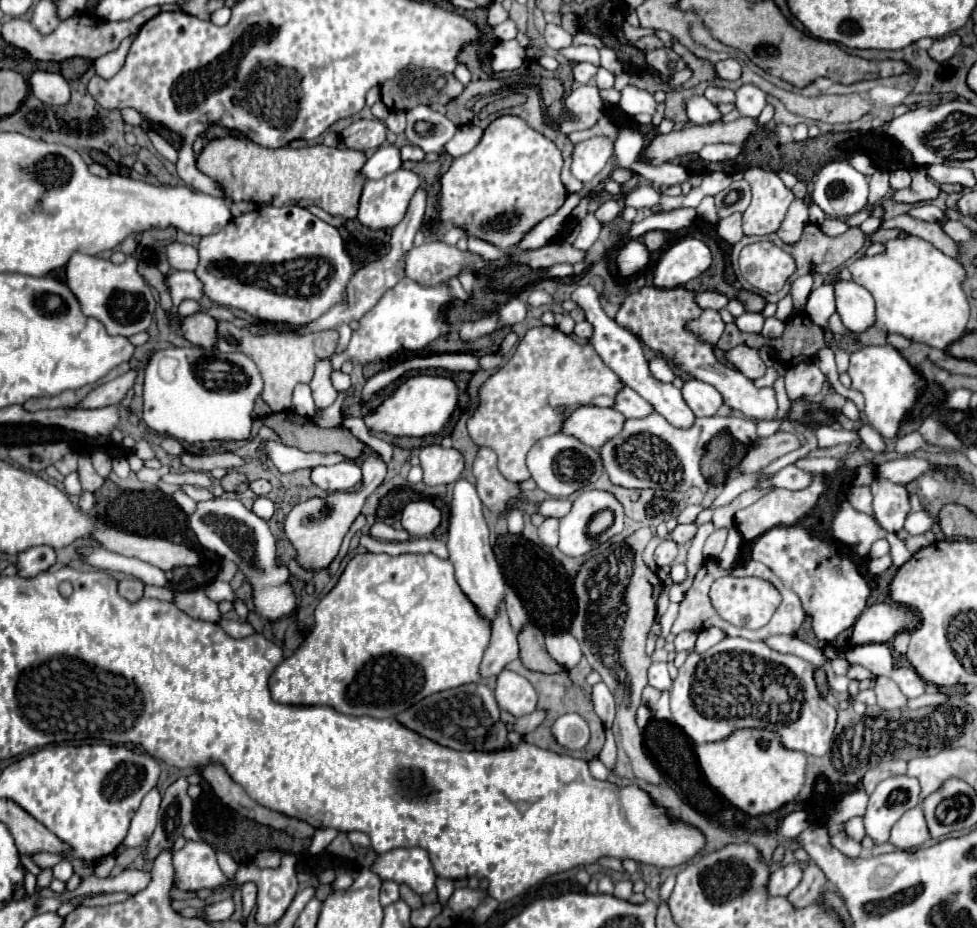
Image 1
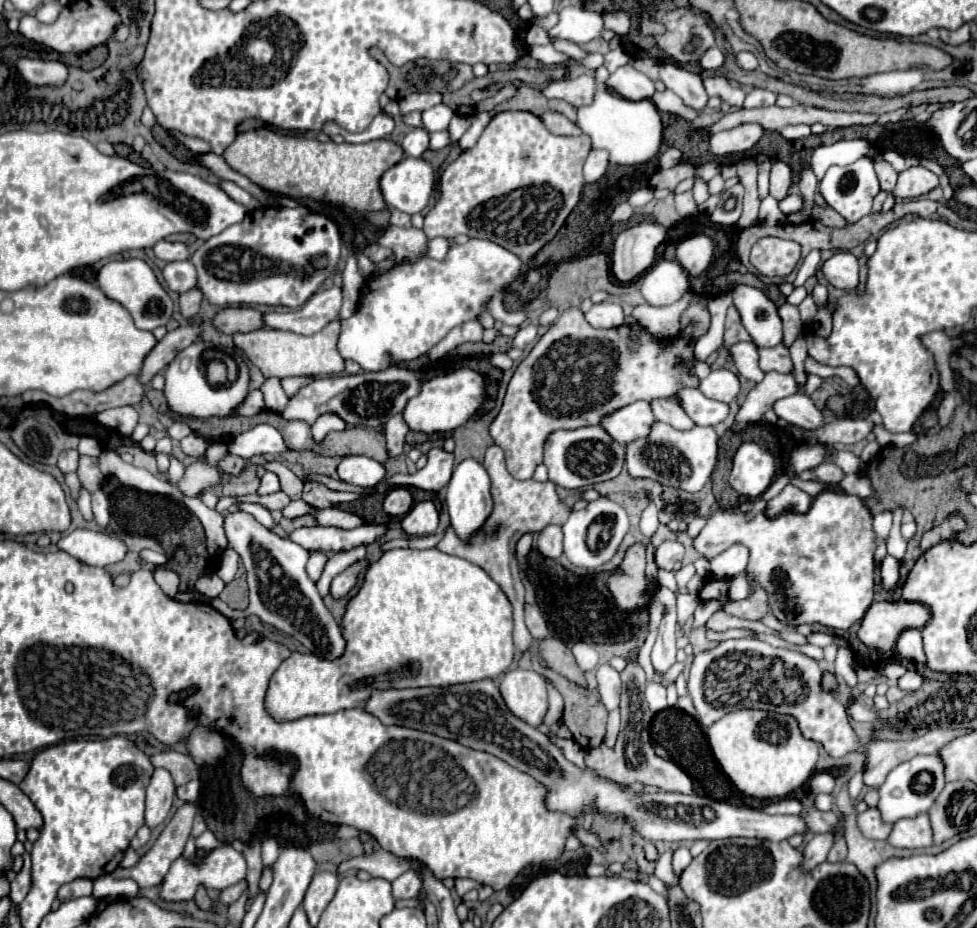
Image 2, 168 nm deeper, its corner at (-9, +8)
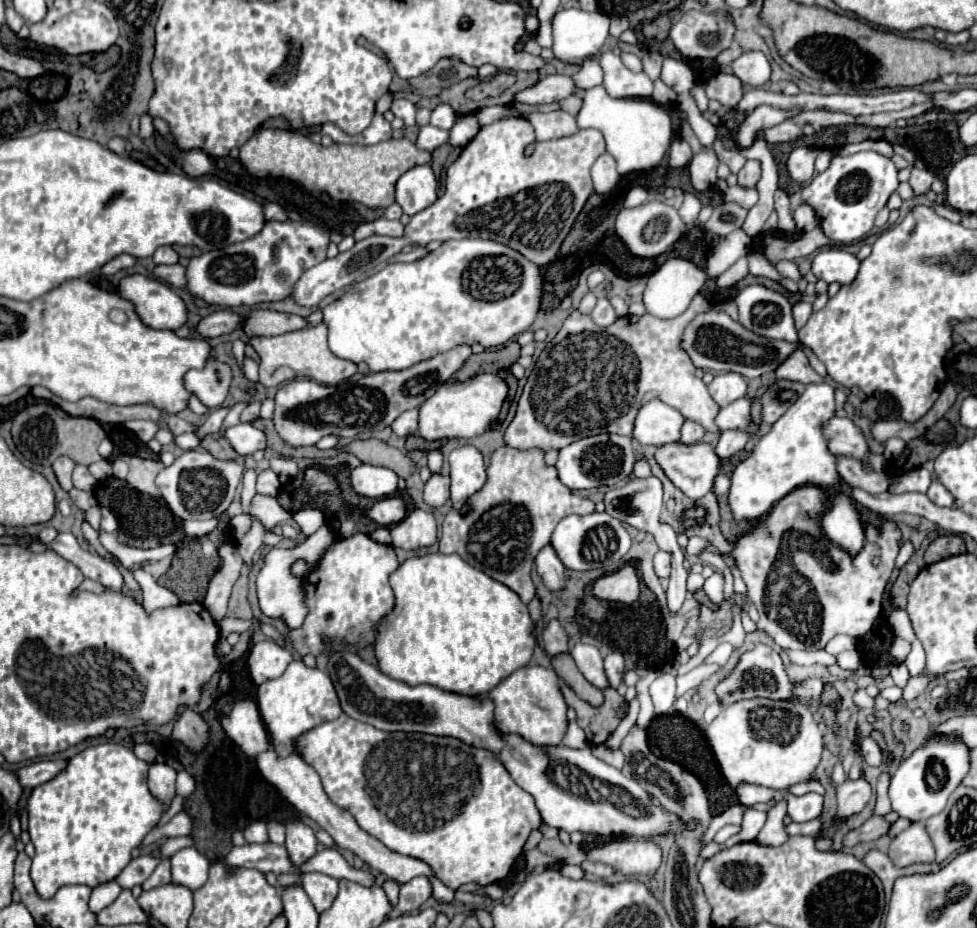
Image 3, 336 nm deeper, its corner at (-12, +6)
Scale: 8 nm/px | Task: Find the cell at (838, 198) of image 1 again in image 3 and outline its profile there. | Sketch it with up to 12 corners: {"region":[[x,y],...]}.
{"region":[[835,155],[803,185],[825,235],[863,239],[897,189],[891,159]]}

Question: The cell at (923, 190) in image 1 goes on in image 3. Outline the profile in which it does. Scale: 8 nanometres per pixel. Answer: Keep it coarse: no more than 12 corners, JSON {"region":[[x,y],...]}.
{"region":[[914,166],[909,185],[925,195],[936,180],[928,167]]}

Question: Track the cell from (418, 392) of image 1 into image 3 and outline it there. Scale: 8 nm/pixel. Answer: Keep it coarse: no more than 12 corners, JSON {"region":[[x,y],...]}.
{"region":[[495,373],[443,383],[419,407],[427,441],[477,437],[507,385]]}

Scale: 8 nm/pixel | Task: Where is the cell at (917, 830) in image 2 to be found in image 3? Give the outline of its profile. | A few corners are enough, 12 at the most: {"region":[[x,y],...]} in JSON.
{"region":[[911,823],[889,845],[897,867],[929,863],[935,847],[923,823]]}

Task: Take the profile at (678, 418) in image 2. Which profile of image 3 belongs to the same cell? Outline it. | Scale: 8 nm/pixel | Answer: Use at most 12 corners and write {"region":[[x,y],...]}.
{"region":[[685,419],[681,427],[683,443],[699,443],[703,427]]}

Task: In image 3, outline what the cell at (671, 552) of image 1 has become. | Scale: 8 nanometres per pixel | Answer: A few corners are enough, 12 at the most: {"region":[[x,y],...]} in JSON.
{"region":[[657,551],[655,563],[657,577],[671,575],[671,555]]}

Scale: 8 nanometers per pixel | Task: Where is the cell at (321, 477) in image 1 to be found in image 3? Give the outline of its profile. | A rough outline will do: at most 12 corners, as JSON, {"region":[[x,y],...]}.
{"region":[[361,463],[351,485],[365,497],[389,497],[399,477],[377,465]]}

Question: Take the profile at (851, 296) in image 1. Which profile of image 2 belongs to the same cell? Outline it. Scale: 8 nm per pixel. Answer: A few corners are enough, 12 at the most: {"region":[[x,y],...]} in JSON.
{"region":[[850,251],[824,261],[830,285],[844,291],[858,287],[860,265]]}

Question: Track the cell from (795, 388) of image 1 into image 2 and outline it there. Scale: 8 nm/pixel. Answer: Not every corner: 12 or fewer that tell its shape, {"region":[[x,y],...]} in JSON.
{"region":[[766,373],[746,395],[730,431],[738,433],[800,391],[794,375]]}

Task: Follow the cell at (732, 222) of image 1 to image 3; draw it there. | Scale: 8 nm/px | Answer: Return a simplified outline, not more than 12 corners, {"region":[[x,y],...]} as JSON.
{"region":[[759,161],[739,171],[739,187],[753,189],[761,177]]}

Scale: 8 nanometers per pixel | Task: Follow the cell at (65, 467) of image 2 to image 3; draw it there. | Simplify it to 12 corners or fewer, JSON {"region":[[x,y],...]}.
{"region":[[59,457],[53,471],[65,491],[71,491],[75,461]]}

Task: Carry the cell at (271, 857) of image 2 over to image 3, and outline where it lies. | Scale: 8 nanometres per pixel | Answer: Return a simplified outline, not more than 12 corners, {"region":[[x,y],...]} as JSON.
{"region":[[255,821],[245,827],[249,843],[269,843],[267,825]]}

